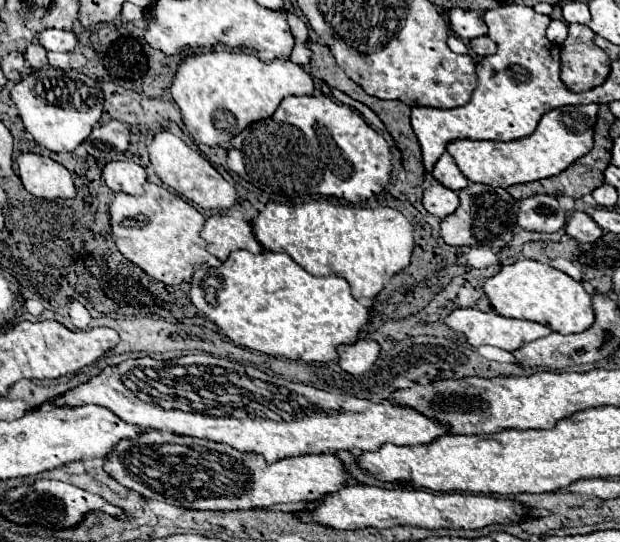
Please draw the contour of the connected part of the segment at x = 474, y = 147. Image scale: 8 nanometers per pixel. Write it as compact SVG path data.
M568 105L548 111L536 131L530 137L500 143L500 141L470 141L458 139L448 145L460 171L474 183L492 187L510 187L516 183L530 183L546 179L568 169L576 159L584 157L592 149L592 135L596 123L598 105Z

